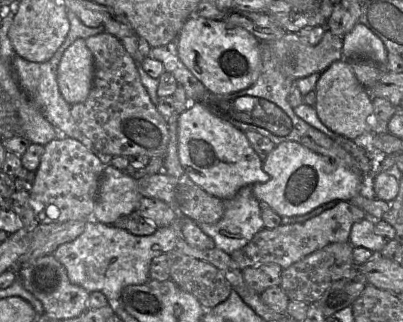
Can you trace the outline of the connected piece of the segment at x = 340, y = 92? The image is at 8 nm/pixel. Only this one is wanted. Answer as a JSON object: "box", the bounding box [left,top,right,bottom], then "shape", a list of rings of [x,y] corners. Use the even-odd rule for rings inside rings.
{"box":[315,61,372,141],"shape":[[[335,61],[324,70],[316,83],[315,92],[315,111],[321,122],[332,132],[352,141],[364,133],[372,132],[372,96],[358,82],[349,61]]]}

